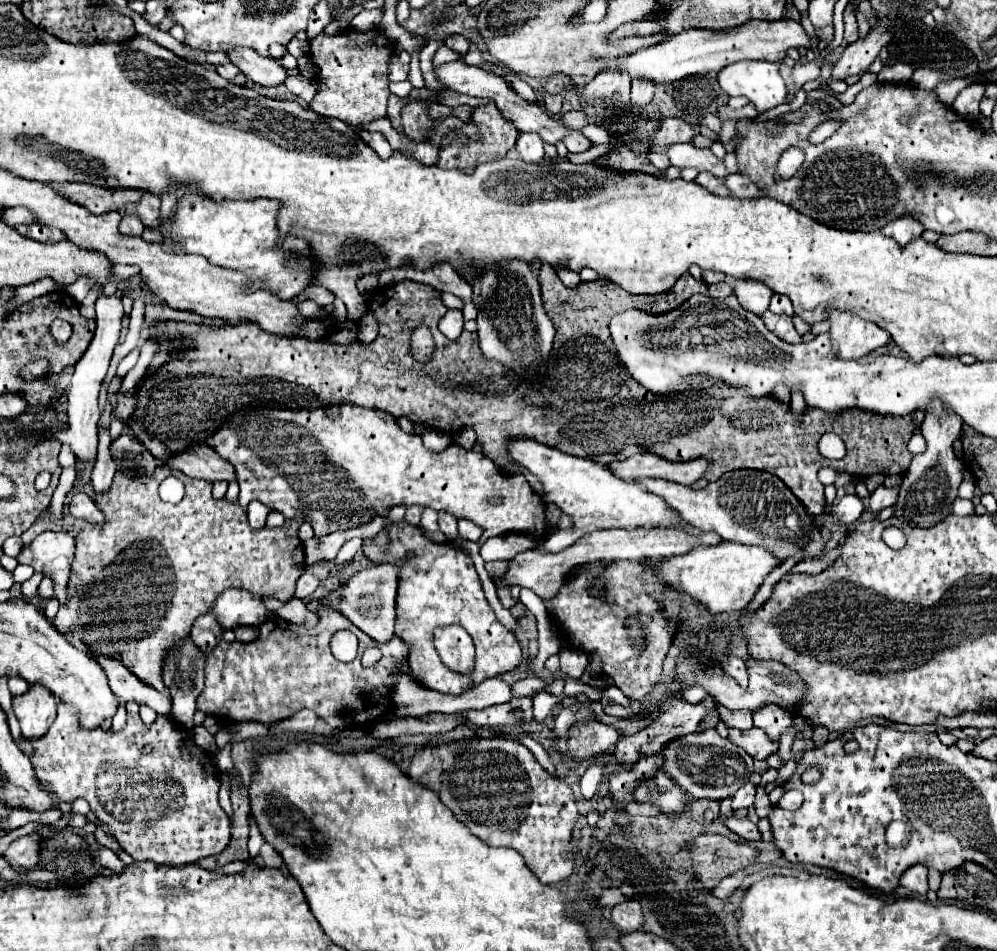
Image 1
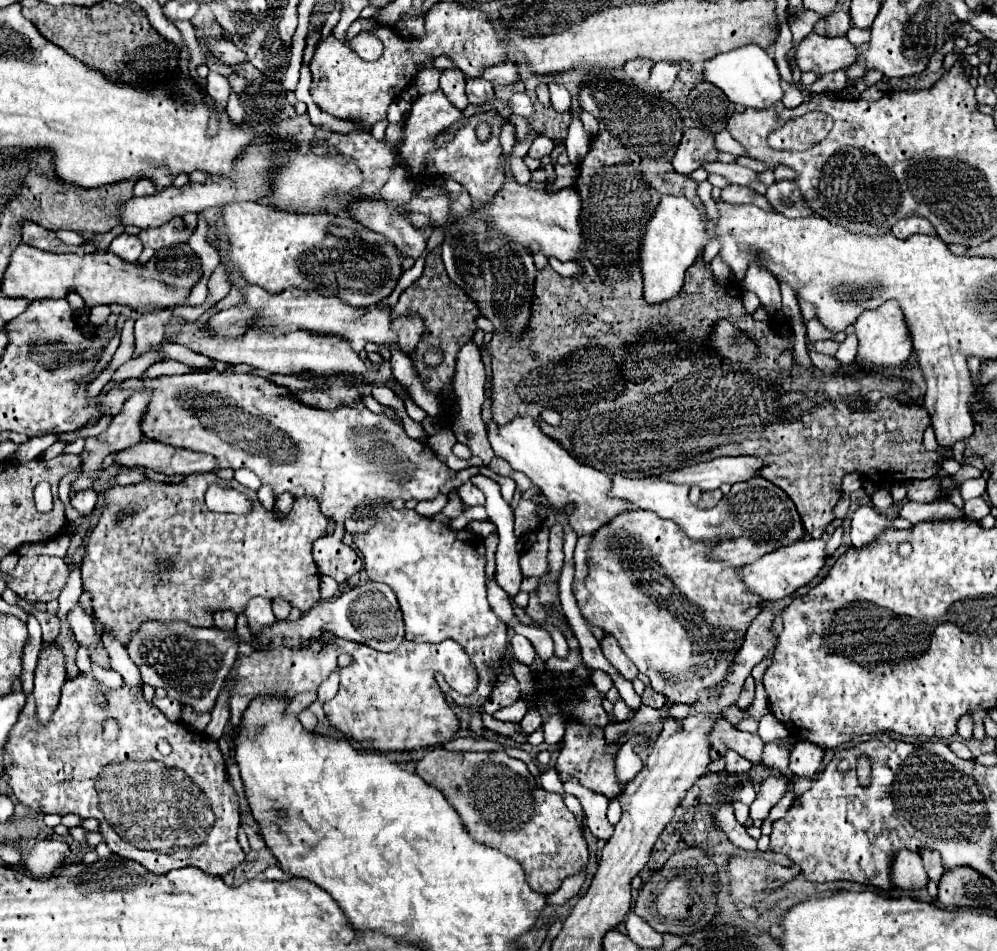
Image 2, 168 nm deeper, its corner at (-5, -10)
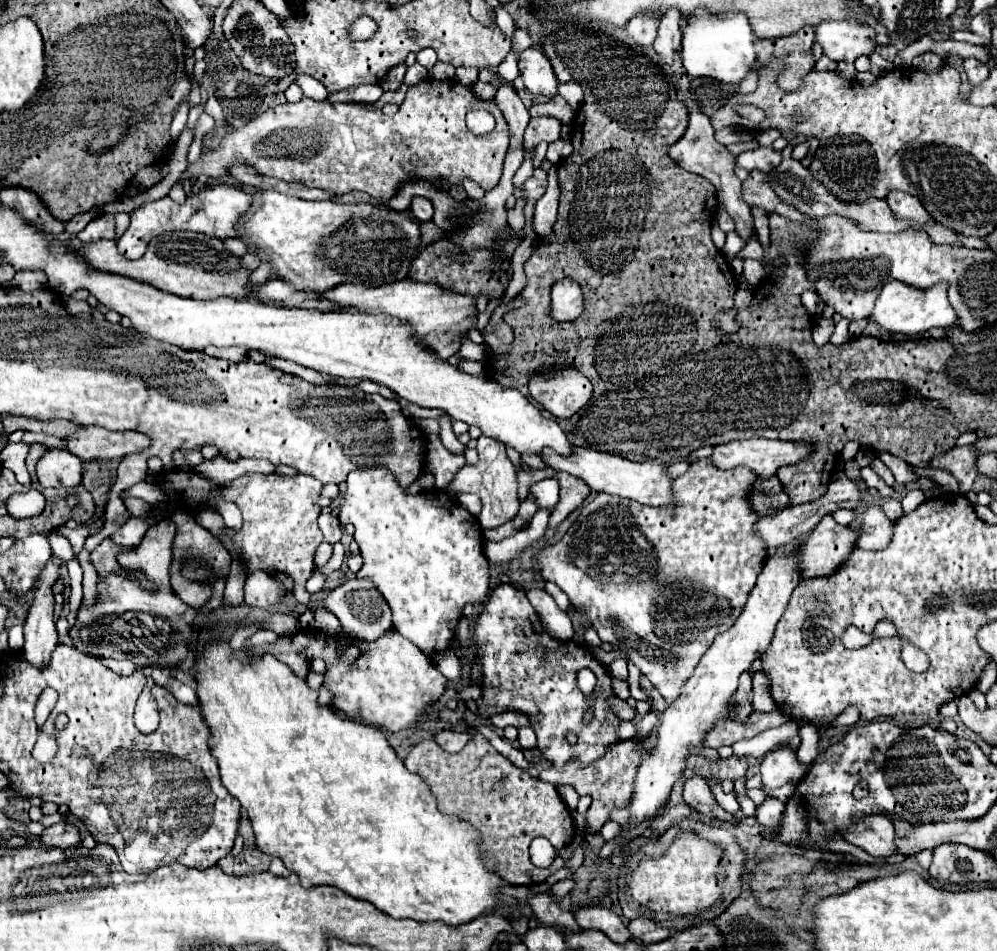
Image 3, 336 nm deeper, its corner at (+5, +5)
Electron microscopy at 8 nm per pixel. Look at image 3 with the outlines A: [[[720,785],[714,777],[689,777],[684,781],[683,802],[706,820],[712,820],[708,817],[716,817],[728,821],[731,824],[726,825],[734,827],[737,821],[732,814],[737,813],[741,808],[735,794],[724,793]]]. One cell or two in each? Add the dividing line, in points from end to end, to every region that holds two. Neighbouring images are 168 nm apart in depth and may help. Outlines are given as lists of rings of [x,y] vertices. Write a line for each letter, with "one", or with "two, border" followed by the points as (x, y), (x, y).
A: two, border (705, 778), (713, 798), (731, 814)

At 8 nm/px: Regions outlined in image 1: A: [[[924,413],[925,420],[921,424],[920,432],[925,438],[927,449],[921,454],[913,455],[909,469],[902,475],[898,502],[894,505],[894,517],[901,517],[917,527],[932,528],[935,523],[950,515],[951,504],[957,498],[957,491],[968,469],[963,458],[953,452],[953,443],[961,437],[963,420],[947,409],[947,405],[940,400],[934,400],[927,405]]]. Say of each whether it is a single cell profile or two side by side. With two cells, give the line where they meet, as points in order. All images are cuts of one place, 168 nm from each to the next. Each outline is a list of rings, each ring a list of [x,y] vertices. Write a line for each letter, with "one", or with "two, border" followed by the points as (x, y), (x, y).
A: one

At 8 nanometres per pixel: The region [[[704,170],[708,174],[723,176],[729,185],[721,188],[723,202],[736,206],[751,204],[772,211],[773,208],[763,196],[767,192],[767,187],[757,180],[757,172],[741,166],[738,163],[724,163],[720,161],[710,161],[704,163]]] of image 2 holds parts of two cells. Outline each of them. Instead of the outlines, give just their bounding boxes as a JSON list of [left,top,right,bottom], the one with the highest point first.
[[704,161,767,194],[721,184,773,211]]

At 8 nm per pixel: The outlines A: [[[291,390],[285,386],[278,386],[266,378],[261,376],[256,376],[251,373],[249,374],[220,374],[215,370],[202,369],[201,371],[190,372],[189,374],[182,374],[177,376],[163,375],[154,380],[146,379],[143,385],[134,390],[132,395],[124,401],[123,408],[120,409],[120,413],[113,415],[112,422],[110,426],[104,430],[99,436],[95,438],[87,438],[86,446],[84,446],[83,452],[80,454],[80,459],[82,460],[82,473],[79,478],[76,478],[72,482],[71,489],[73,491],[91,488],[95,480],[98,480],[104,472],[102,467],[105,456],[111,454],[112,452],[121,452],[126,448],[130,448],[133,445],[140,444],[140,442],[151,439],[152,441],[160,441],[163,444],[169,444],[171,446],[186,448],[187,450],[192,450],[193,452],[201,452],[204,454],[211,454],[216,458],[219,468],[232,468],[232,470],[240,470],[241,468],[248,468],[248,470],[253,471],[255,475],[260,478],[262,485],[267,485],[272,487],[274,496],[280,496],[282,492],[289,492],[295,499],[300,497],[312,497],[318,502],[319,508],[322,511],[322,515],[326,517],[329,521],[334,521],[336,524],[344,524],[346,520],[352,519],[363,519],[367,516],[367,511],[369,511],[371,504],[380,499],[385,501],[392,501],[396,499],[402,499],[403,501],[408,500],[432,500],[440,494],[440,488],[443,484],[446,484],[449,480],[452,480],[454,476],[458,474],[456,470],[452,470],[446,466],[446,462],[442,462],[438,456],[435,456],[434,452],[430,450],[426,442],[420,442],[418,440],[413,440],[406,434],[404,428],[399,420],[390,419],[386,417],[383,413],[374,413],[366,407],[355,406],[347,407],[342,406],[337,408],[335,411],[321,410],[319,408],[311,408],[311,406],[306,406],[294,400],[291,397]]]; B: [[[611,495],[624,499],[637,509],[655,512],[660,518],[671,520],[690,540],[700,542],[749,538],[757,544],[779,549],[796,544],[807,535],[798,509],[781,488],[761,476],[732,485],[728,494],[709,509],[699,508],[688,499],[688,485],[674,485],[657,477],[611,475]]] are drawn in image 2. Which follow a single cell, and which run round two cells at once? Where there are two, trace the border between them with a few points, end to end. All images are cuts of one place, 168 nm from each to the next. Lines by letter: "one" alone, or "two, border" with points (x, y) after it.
A: two, border (140, 388), (150, 388), (152, 390), (147, 408), (140, 420), (141, 432), (146, 439)
B: one

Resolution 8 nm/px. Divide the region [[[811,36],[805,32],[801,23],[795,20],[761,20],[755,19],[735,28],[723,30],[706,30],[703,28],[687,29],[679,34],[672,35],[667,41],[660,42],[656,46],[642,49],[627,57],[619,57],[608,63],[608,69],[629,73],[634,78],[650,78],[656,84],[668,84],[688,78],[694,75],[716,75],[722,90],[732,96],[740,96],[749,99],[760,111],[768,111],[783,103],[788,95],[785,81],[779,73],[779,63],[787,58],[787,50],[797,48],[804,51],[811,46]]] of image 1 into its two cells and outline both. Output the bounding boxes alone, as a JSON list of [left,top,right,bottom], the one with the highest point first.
[[607,19,811,85],[716,60,788,113]]

